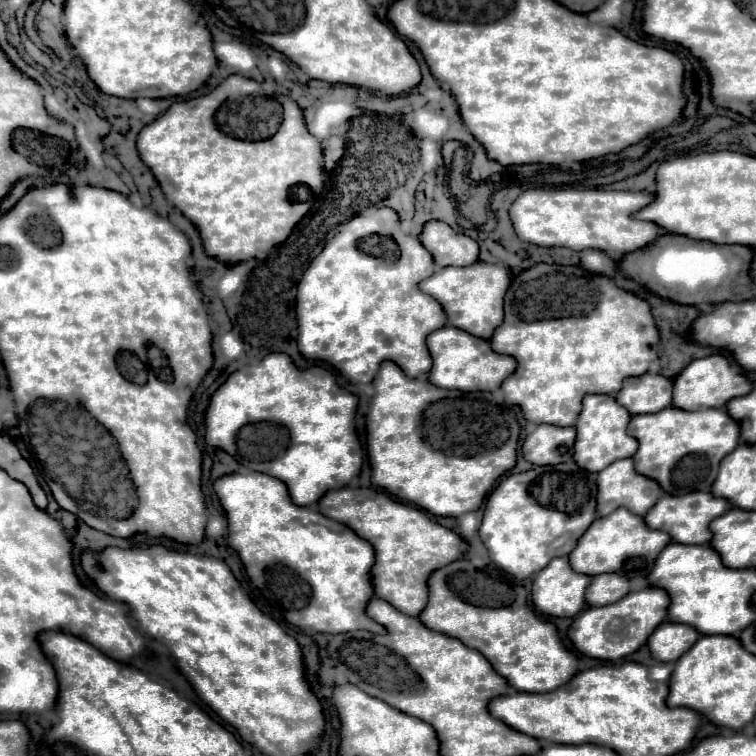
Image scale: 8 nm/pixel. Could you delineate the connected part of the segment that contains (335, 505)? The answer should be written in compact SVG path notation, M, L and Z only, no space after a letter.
M372 487L334 489L334 493L326 493L326 497L318 501L318 511L324 517L344 523L374 547L376 559L370 571L374 595L410 617L416 617L426 607L426 581L430 573L456 561L468 549L454 531L434 523L422 509L394 501Z

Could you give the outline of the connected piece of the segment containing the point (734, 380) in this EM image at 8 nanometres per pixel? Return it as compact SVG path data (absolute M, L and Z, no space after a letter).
M710 355L704 359L696 359L690 365L686 365L680 375L674 379L674 401L672 407L684 409L684 411L698 411L698 409L720 409L730 399L742 397L750 391L750 381L742 375L742 371L730 363L724 355Z

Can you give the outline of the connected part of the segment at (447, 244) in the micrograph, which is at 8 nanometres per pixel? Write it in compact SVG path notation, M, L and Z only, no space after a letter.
M426 221L420 233L420 241L432 253L438 267L464 267L478 261L478 243L442 221Z

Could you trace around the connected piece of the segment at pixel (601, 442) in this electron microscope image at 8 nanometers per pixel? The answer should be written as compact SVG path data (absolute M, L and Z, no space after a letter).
M586 395L582 399L582 411L576 421L576 441L574 441L574 461L578 467L598 473L606 469L610 463L618 459L626 459L634 455L638 449L638 441L626 433L626 425L630 421L628 411L616 403L610 395Z

